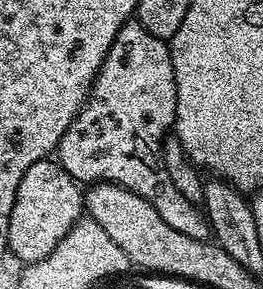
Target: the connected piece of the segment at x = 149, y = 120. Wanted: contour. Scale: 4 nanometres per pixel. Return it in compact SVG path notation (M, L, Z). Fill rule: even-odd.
M129 21L119 30L113 45L109 45L109 53L105 53L105 61L97 73L95 83L91 86L91 94L79 111L78 117L65 129L65 137L61 137L59 147L87 147L83 159L89 170L99 181L116 183L149 201L157 213L165 221L165 225L173 225L173 229L181 229L185 237L211 239L211 225L207 216L196 204L190 203L173 185L169 173L165 169L163 160L163 140L168 138L169 132L175 125L177 113L177 85L173 73L171 48L166 42L143 28L139 22Z

